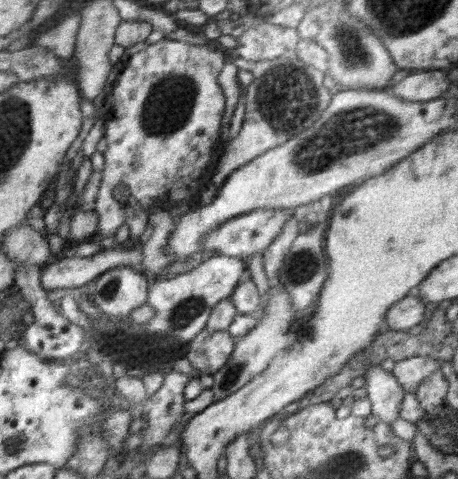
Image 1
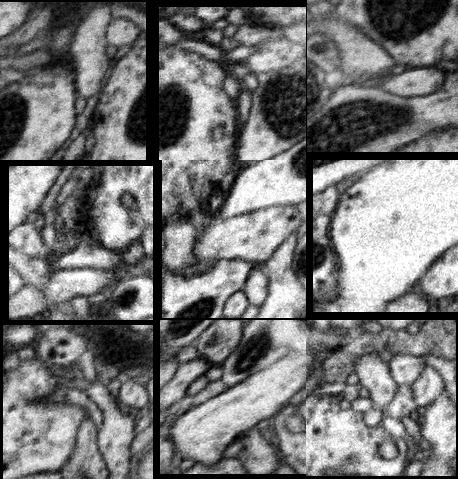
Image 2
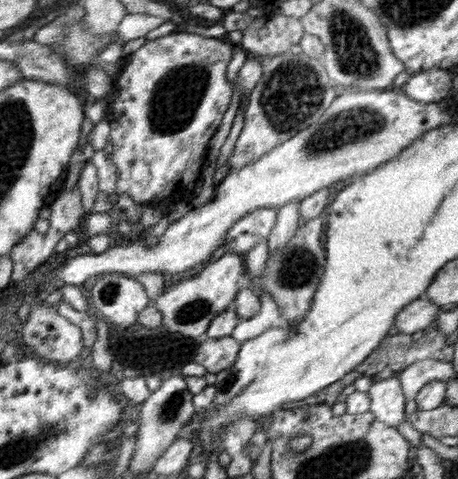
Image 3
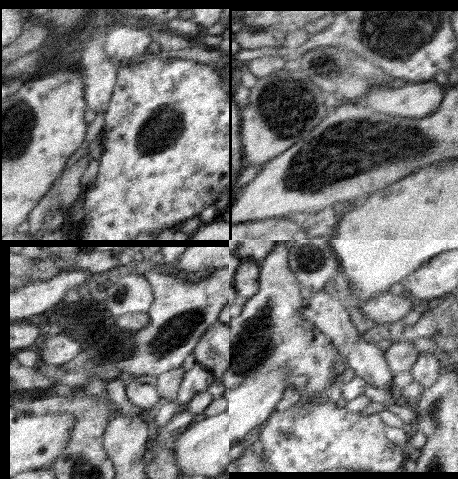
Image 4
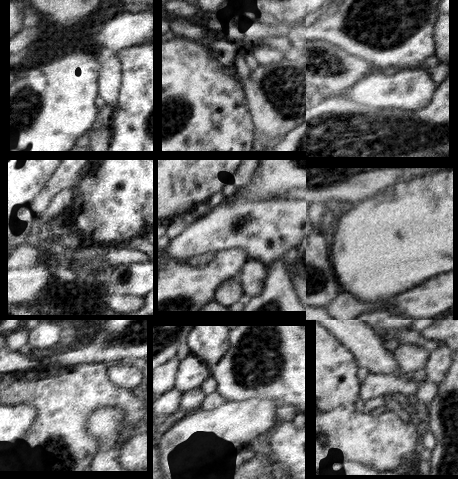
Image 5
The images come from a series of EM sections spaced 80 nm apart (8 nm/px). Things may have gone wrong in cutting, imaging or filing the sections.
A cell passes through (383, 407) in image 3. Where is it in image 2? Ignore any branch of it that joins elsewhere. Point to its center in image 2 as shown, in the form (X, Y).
(374, 372)

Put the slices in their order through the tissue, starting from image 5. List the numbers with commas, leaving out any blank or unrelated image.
5, 4, 2, 1, 3

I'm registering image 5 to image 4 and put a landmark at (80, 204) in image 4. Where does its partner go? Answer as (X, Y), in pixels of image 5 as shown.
(90, 188)

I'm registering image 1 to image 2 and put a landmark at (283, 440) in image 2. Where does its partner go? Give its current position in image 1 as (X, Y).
(268, 456)

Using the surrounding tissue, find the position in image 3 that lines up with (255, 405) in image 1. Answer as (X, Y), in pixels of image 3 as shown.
(257, 402)

